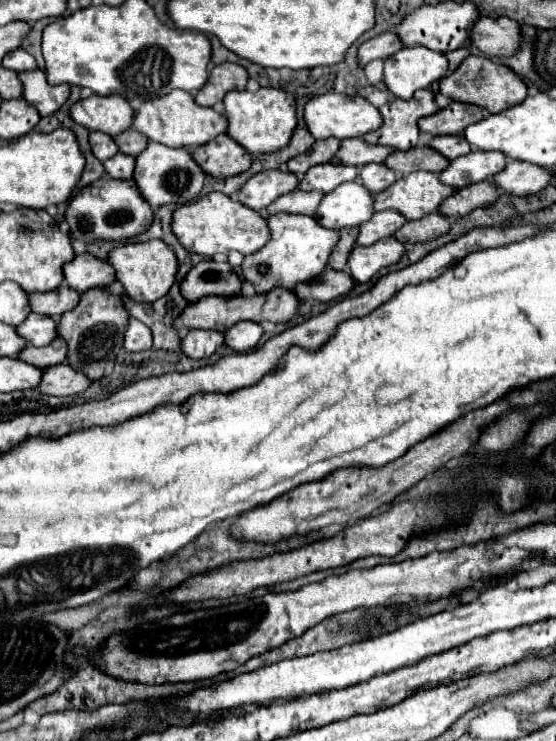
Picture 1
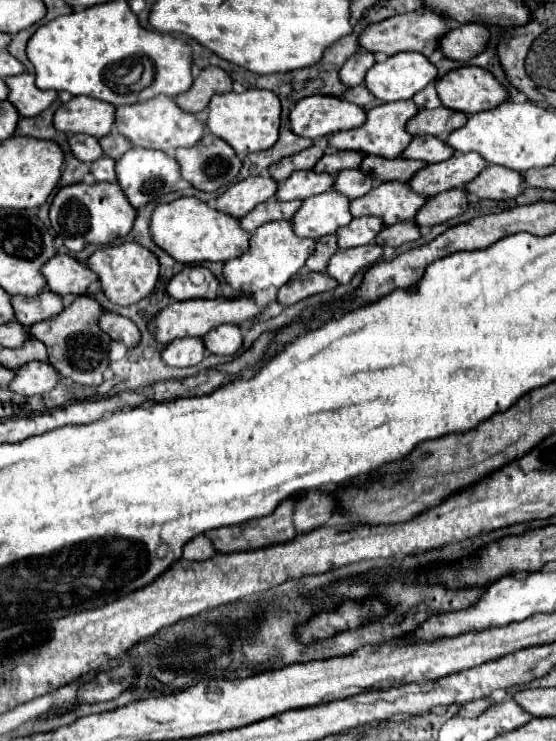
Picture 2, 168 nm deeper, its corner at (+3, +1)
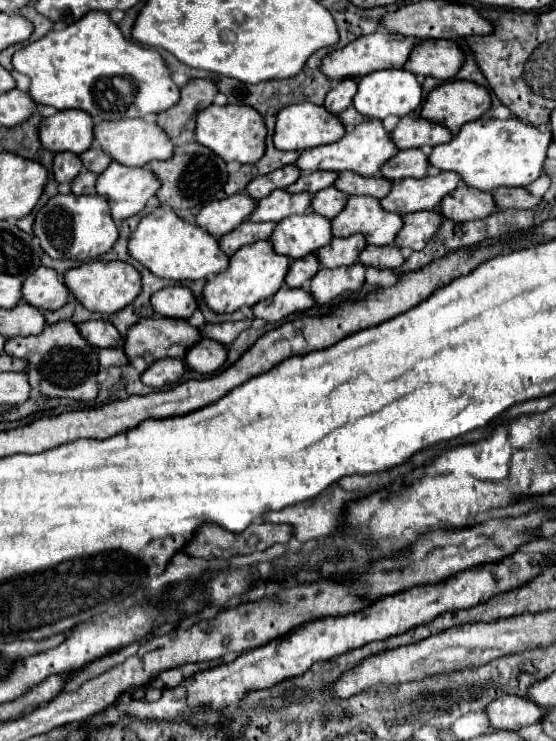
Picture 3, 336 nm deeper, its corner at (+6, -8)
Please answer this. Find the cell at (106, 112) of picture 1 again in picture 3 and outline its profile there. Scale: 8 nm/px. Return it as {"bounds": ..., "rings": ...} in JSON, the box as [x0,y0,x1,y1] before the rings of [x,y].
{"bounds":[39,110,93,154],"rings":[[[65,110],[43,118],[39,124],[41,146],[53,154],[57,152],[85,152],[93,142],[93,120],[85,112]]]}

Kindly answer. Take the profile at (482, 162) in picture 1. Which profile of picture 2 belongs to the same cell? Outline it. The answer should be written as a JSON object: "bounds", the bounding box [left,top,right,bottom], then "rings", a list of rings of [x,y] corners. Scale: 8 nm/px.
{"bounds":[412,153,486,195],"rings":[[[454,153],[448,161],[426,165],[412,179],[412,189],[422,195],[436,195],[454,187],[464,187],[486,167],[484,159],[476,153]]]}

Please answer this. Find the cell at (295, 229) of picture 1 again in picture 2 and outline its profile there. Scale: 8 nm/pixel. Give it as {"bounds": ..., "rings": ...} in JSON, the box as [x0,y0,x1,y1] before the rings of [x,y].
{"bounds":[224,219,316,295],"rings":[[[280,219],[280,221],[268,221],[252,233],[250,251],[236,259],[230,259],[224,265],[224,277],[232,285],[234,291],[252,295],[252,293],[268,289],[268,287],[280,289],[284,283],[288,283],[288,279],[292,279],[304,267],[306,259],[316,249],[316,241],[298,237],[292,231],[292,227],[294,227],[292,221]]]}

